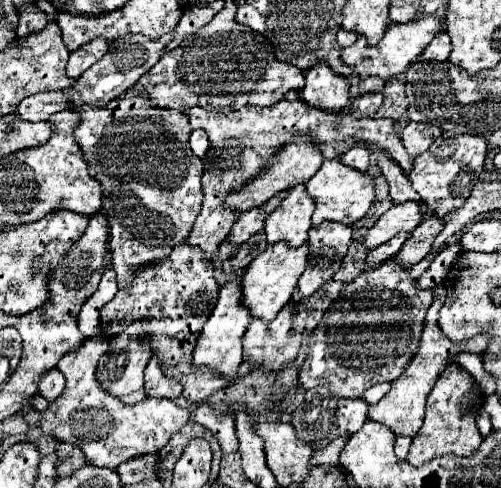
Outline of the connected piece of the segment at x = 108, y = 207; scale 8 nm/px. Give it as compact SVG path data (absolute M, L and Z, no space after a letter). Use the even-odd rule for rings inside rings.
M128 91L106 107L80 107L82 121L74 135L82 153L86 155L88 175L102 185L102 209L110 225L110 249L112 267L118 277L118 287L128 287L134 279L132 267L144 265L170 255L172 247L186 241L188 233L202 207L202 185L204 161L194 157L190 149L190 123L182 111L150 107L148 99Z

